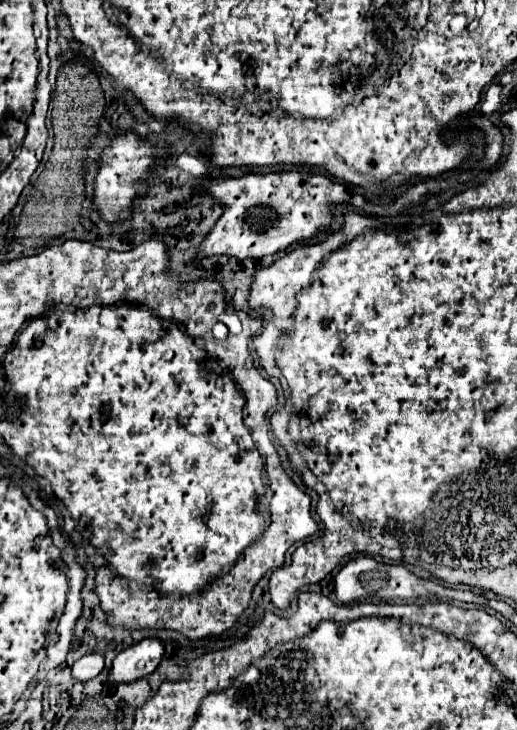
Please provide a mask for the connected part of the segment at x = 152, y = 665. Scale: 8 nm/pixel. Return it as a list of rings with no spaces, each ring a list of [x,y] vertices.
[[[142,639],[124,651],[118,653],[114,659],[110,681],[112,683],[130,683],[144,675],[150,675],[164,657],[164,647],[158,639]]]

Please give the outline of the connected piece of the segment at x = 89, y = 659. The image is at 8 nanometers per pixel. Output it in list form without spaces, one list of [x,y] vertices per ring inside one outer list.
[[[88,653],[72,665],[72,675],[78,681],[88,681],[88,679],[94,679],[102,669],[104,669],[104,655]]]

